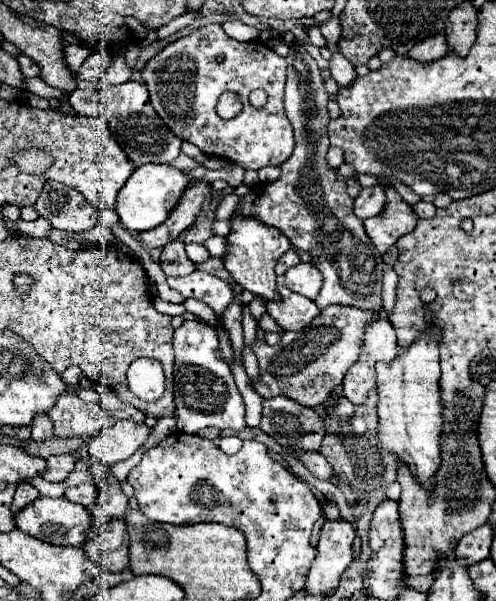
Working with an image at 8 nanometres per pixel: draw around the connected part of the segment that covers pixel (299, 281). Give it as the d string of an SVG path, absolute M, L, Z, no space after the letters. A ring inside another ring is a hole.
M300 263L298 267L290 267L284 275L284 285L298 295L308 299L316 299L322 287L322 273L314 263Z

